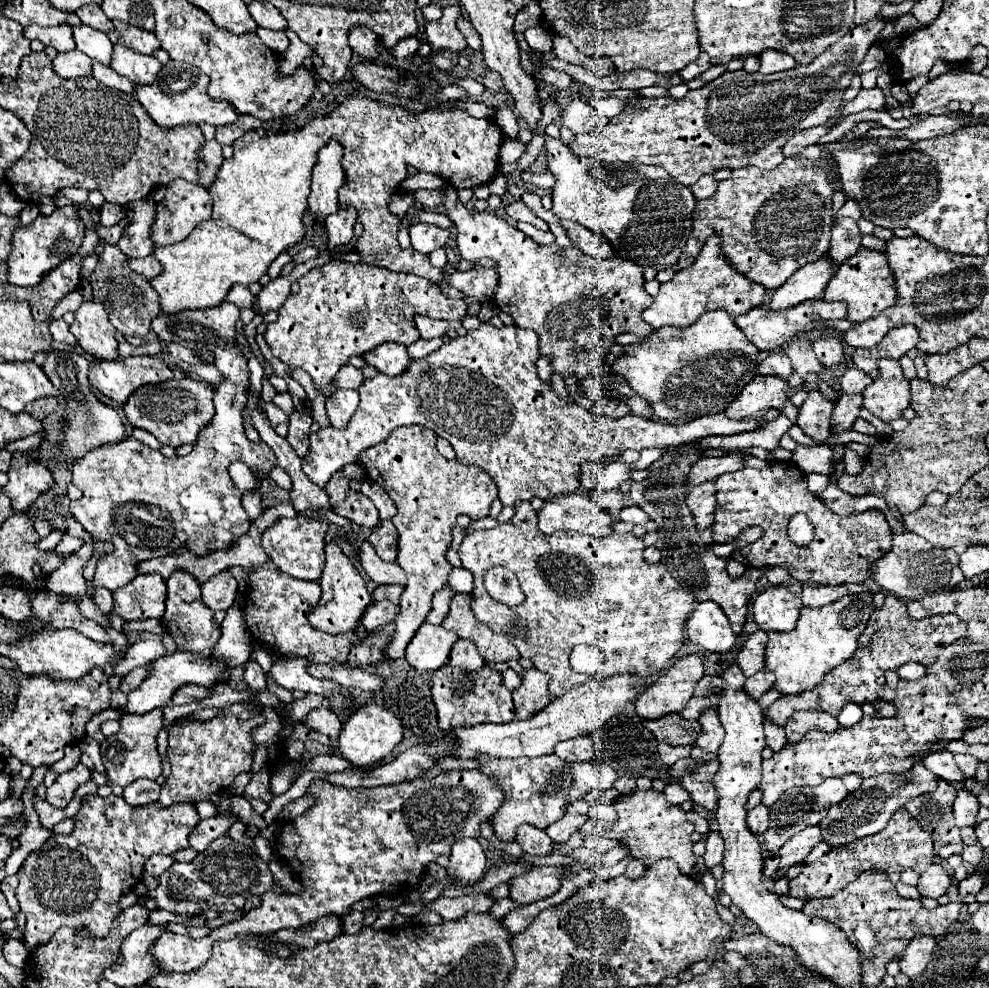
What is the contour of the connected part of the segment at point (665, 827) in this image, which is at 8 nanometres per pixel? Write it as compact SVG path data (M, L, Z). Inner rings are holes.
M633 790L629 794L621 794L615 800L615 814L617 814L617 822L613 826L607 828L607 832L611 832L611 838L627 844L629 854L637 860L641 860L645 866L651 866L653 862L661 860L661 858L669 858L677 864L681 874L691 874L691 868L695 864L695 856L691 852L693 844L689 840L689 836L695 832L693 824L687 820L687 812L677 806L677 804L669 804L665 800L663 792L657 790ZM643 814L647 814L647 818L643 818Z

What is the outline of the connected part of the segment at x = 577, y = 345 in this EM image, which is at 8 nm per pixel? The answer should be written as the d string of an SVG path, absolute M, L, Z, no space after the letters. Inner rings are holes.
M453 190L453 196L449 196L449 204L443 204L449 218L453 218L457 228L457 246L463 260L475 262L479 258L493 258L499 266L495 268L499 274L499 288L495 292L493 304L509 314L517 326L531 328L539 336L539 346L543 356L551 356L551 370L567 376L571 374L577 382L585 376L591 376L599 370L599 366L605 360L605 354L609 346L615 344L615 338L621 332L631 332L637 336L649 336L653 330L649 324L643 322L641 314L647 310L653 302L653 298L645 292L643 284L643 272L641 266L633 264L631 260L609 256L603 260L591 258L579 248L561 248L557 244L541 246L533 242L529 236L525 236L521 230L509 226L505 220L491 212L471 212L465 206L459 204L457 190ZM585 350L585 358L581 360L577 352Z

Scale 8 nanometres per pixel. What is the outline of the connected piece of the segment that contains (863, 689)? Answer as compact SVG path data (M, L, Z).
M889 594L885 598L885 606L873 612L867 628L861 632L859 648L853 654L853 658L849 658L839 668L833 668L831 672L827 672L823 682L817 684L815 688L799 692L799 694L783 694L781 698L777 698L767 710L769 720L775 722L777 726L785 726L785 722L795 710L813 710L813 708L839 716L843 704L847 702L855 702L855 704L873 702L873 706L879 710L885 702L879 700L877 692L885 684L887 670L897 670L901 664L911 662L911 660L931 666L941 654L941 650L953 644L955 640L959 640L965 634L965 630L967 630L965 622L955 614L931 616L925 620L911 620L911 616L907 614L905 602Z

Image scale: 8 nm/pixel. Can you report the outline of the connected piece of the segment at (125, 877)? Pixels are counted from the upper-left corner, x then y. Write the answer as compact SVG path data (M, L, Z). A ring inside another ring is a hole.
M89 794L81 798L81 808L73 816L75 828L67 836L53 834L39 850L33 850L23 866L19 868L19 888L17 888L17 900L21 904L21 910L27 916L25 922L25 946L29 952L33 948L39 948L45 944L45 940L51 940L51 936L61 928L89 928L95 936L107 936L113 920L121 914L121 896L127 894L139 880L145 862L153 854L175 854L189 846L187 836L199 822L199 814L193 804L173 804L173 806L161 806L159 802L133 808L129 806L121 796L107 796L101 798L97 794Z

